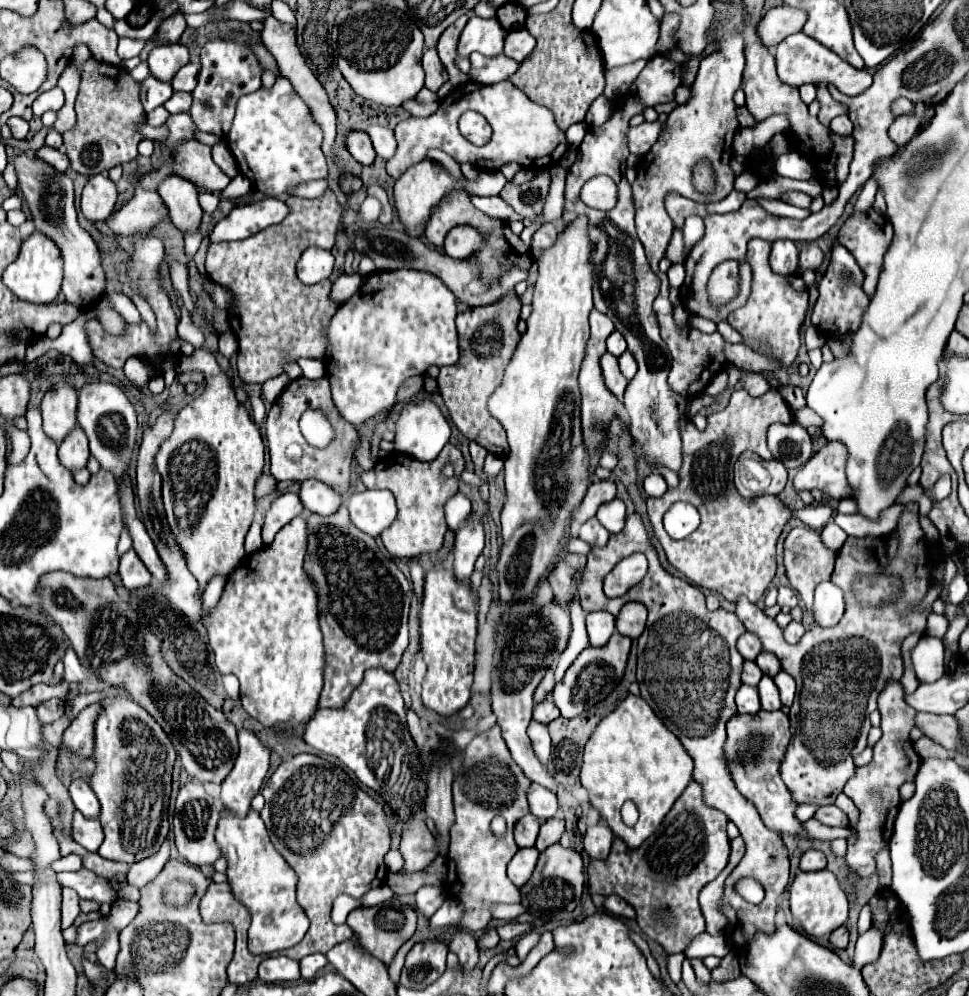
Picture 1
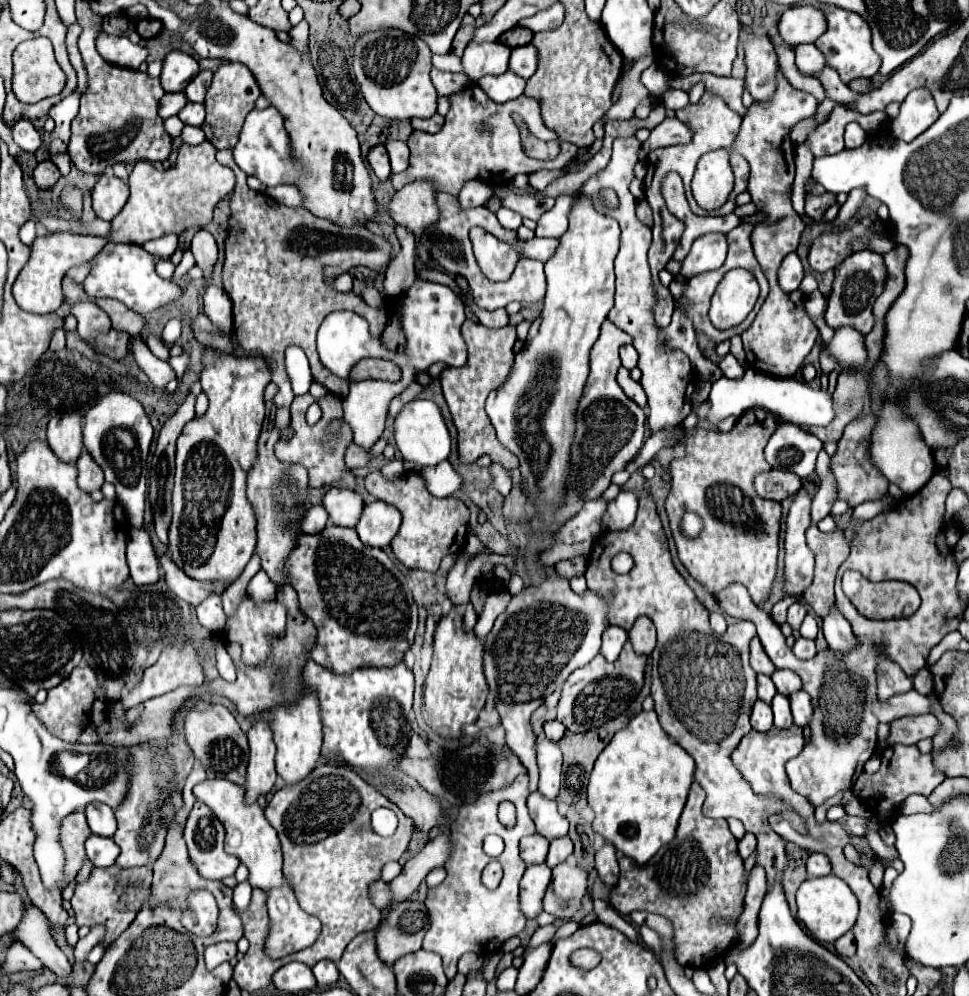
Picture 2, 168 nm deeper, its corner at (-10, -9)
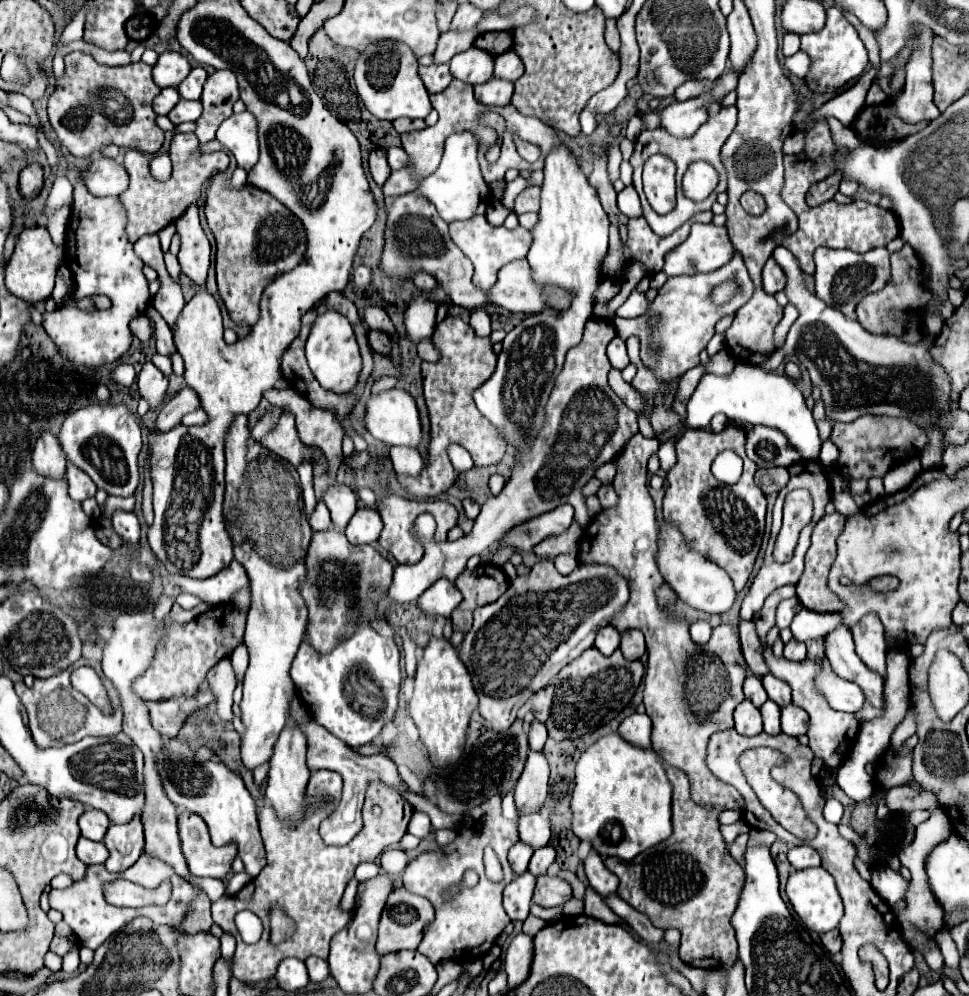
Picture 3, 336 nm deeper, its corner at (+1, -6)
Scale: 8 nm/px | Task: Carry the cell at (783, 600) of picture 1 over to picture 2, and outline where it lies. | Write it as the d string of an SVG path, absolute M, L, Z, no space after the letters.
M795 601L791 607L789 607L789 615L787 615L787 623L793 627L793 629L797 629L799 625L801 625L801 621L803 621L803 617L807 615L807 607L803 605L803 603L799 603L799 601Z

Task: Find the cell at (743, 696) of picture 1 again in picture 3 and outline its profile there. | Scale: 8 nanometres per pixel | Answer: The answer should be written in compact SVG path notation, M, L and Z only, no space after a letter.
M744 700L736 710L734 710L734 722L736 722L736 732L742 736L756 736L762 732L762 716L760 710Z

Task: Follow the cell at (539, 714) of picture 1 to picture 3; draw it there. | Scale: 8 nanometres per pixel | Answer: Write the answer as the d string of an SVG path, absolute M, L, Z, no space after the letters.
M534 720L534 722L530 724L530 732L528 732L530 750L542 750L546 738L548 738L548 732L544 730L544 726L542 726L538 720Z

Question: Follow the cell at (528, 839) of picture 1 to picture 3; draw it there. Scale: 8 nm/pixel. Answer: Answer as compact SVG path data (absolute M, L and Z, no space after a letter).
M516 842L512 848L510 848L510 854L508 854L508 862L514 870L514 874L522 874L528 870L528 862L532 858L532 848L528 848L528 844L520 844Z

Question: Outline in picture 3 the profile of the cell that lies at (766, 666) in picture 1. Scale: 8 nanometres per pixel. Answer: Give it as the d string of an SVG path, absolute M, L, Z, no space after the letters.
M766 674L762 678L762 684L764 684L766 692L768 692L768 698L774 700L780 708L784 708L784 706L788 706L792 702L790 688L788 688L788 684L784 684L784 680L780 680L780 678L772 676L772 674Z

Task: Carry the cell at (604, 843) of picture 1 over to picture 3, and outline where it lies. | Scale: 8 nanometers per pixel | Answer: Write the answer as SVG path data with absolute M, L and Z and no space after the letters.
M590 850L588 858L584 860L584 870L586 870L586 876L588 876L588 882L590 886L600 894L600 896L610 896L616 892L618 888L618 878L608 872L608 868L604 866L600 854L596 850Z

